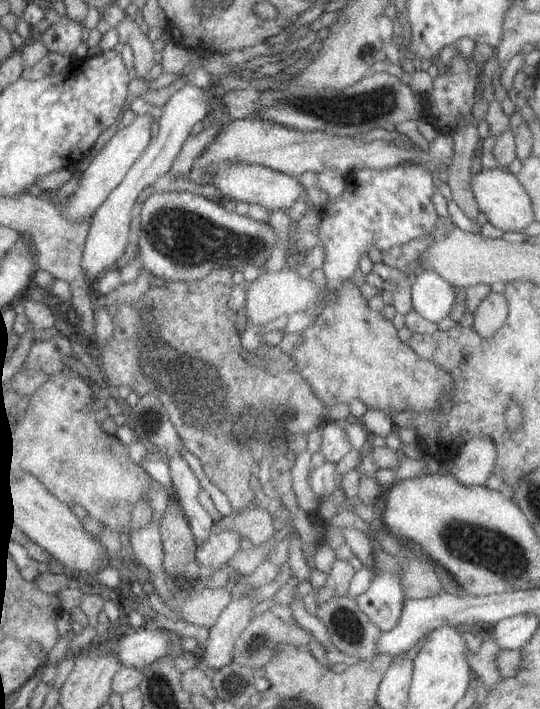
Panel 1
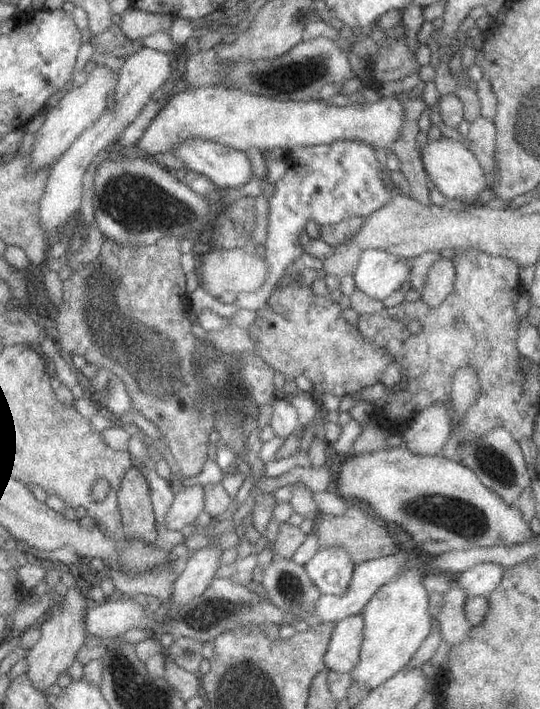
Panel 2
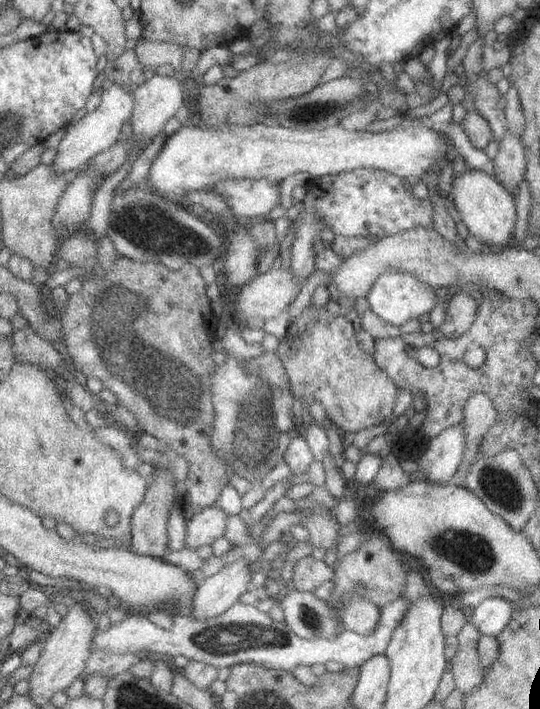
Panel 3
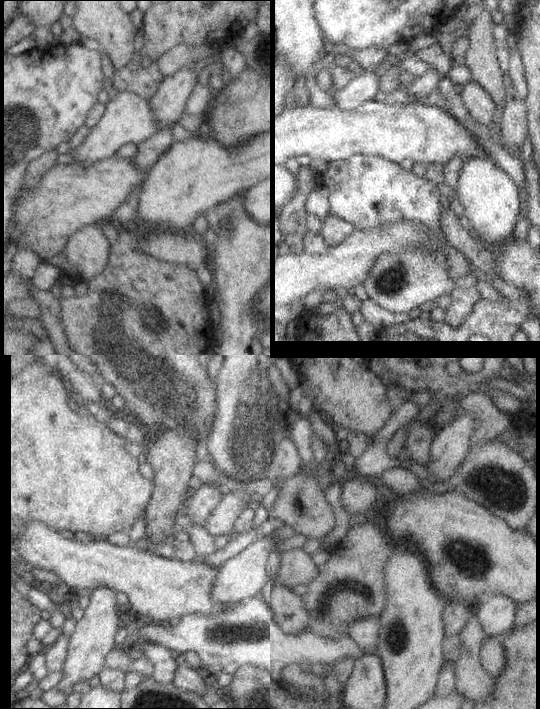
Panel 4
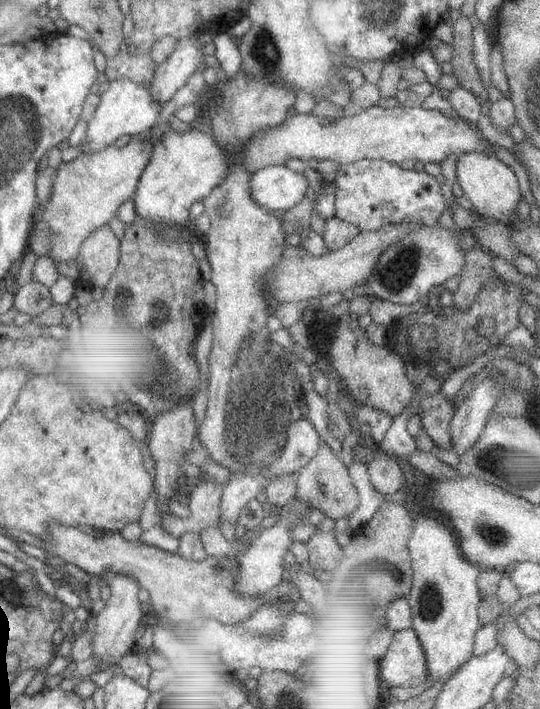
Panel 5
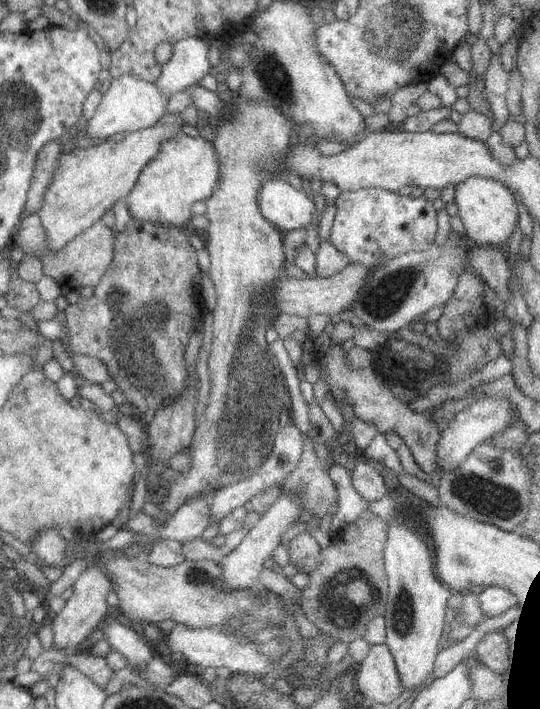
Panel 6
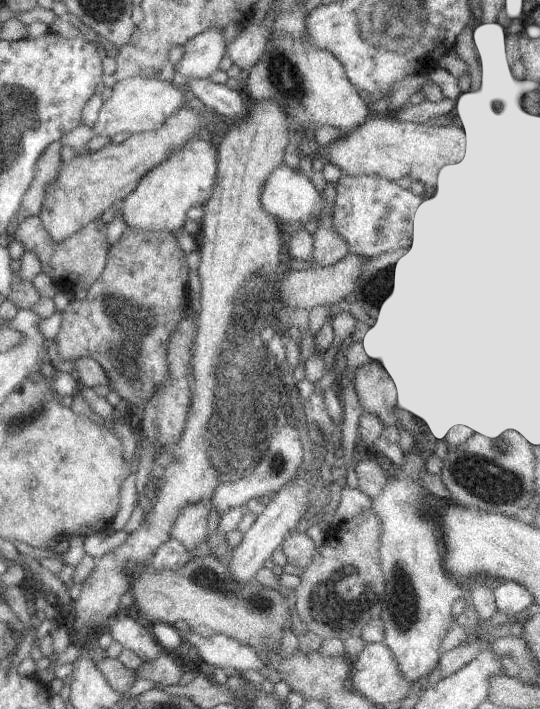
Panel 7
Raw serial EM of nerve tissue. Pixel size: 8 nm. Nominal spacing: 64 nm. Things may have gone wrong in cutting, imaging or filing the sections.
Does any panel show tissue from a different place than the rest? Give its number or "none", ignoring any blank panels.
none

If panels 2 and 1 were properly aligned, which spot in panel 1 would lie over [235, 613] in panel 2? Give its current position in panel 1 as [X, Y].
[286, 644]

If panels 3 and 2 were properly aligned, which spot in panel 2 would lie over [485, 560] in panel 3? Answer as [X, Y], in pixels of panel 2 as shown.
[477, 526]

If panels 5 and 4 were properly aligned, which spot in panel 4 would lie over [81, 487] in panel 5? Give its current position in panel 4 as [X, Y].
[71, 492]

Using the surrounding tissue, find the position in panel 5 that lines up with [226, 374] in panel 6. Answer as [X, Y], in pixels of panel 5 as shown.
[226, 366]

